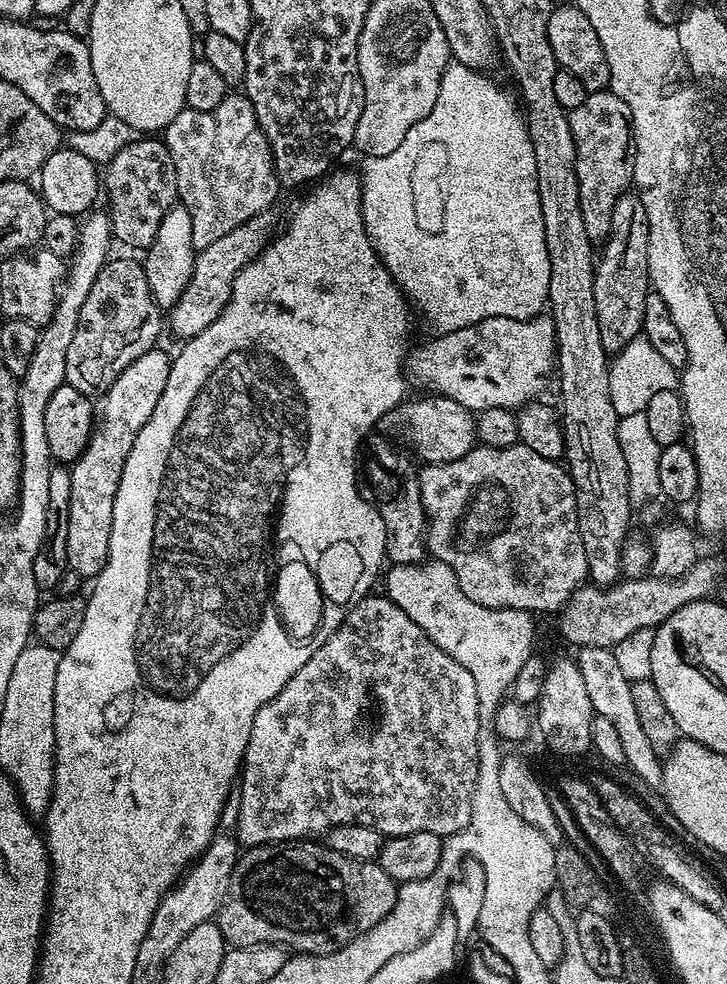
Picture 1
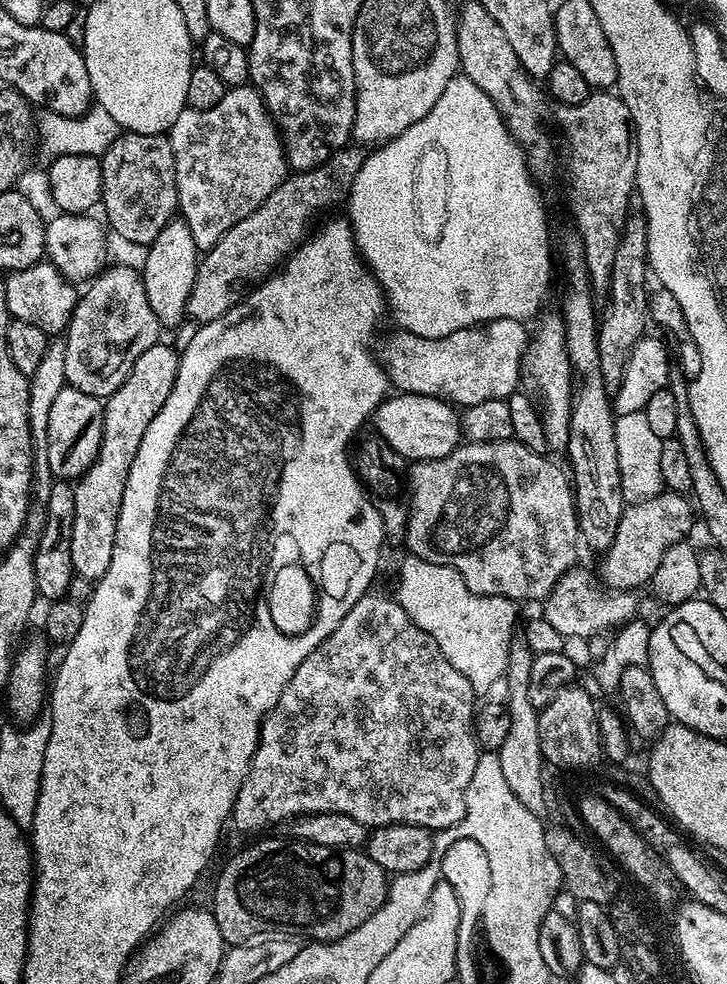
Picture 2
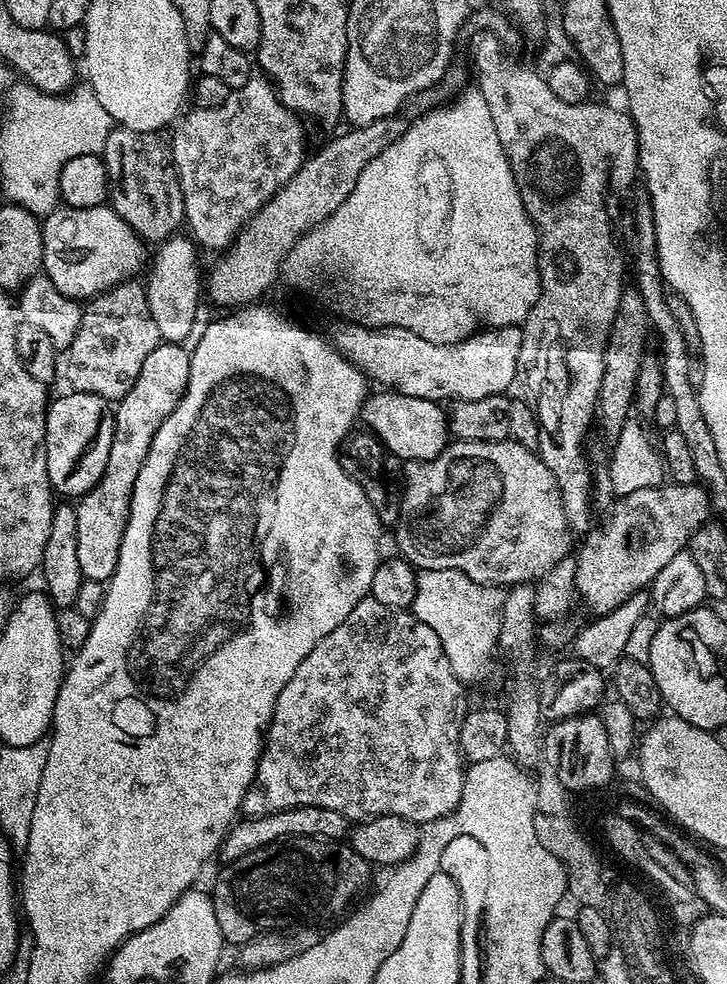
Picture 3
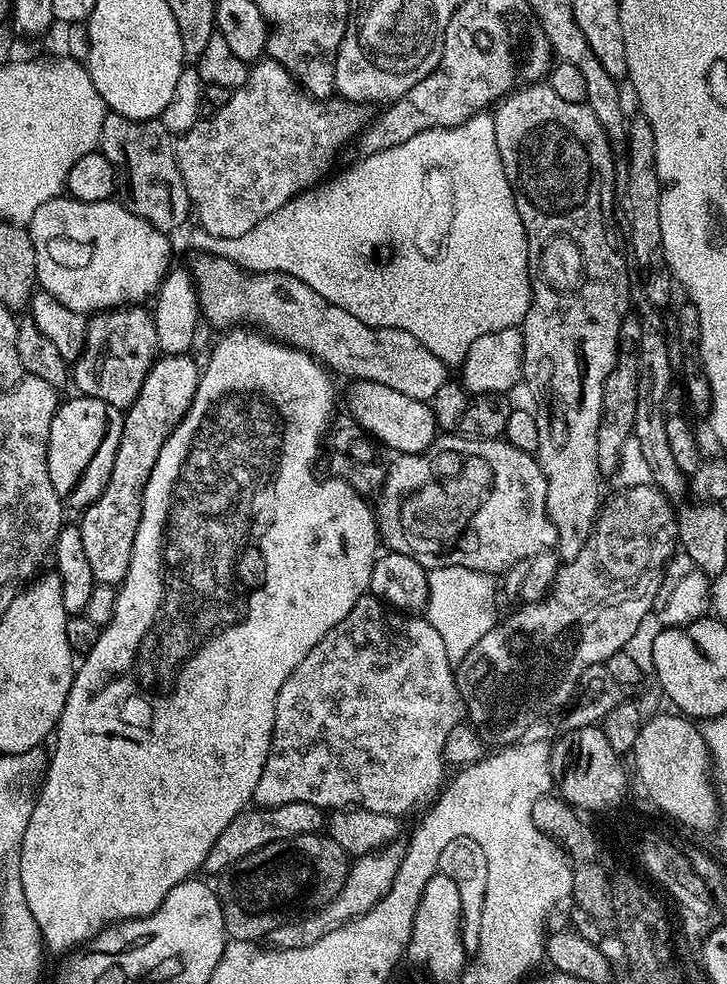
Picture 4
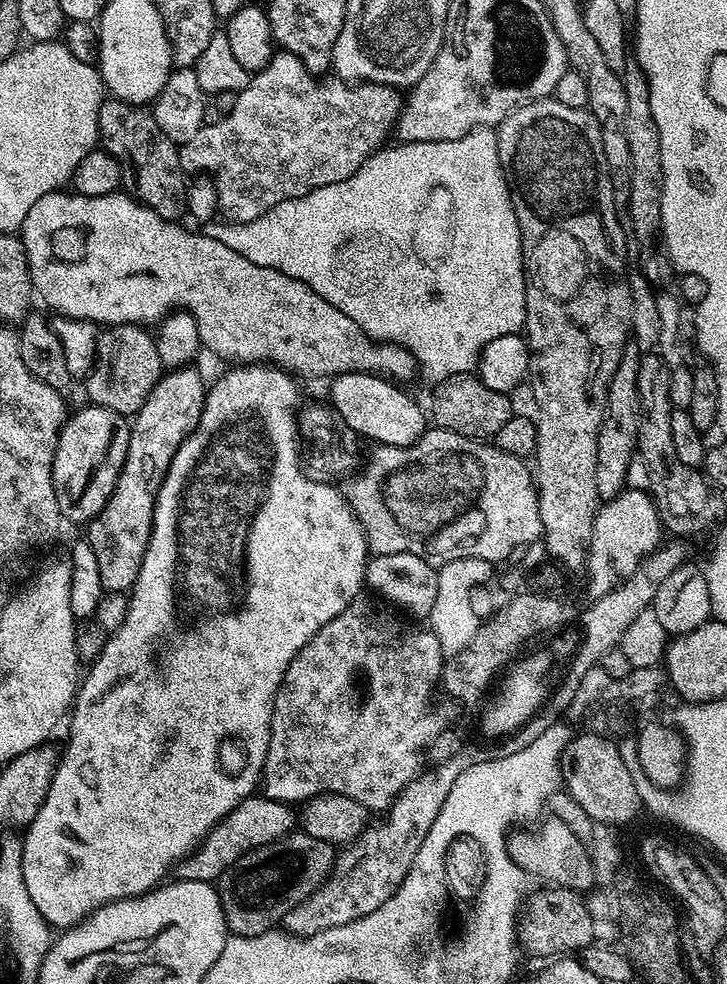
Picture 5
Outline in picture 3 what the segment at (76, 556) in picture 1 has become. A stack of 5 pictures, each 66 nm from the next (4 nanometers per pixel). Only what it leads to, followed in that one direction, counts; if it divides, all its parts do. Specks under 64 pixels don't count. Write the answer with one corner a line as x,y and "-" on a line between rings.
161,342
142,362
138,378
114,408
114,440
102,478
75,505
78,518
78,566
85,581
106,582
118,564
118,550
126,530
134,482
142,470
150,442
158,426
171,414
182,398
190,378
191,353
183,343

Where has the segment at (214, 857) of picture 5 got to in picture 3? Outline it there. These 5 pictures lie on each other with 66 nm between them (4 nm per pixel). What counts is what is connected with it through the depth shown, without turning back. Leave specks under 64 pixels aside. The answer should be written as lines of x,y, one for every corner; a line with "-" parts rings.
298,806
297,808
287,808
281,812
275,812
269,816
250,816
247,818
237,819
236,823
229,828
224,836
223,842
220,844
218,853
219,859
224,859
225,865
233,864
238,858
246,858
246,854
254,854
254,850
262,850
262,846
270,846
279,840
293,840
295,836
302,838
331,840
340,842
349,835
350,821
342,814
338,814
338,810
326,810
322,806

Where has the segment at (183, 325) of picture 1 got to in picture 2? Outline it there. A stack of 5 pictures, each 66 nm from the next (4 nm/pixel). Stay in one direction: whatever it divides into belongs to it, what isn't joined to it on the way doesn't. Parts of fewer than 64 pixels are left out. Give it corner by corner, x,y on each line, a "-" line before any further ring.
350,147
333,152
318,168
285,175
284,181
254,211
246,214
242,222
230,226
215,246
199,257
197,276
188,300
189,317
193,316
200,324
222,318
222,314
229,312
236,303
236,291
247,280
256,282
267,277
305,239
312,216
345,199
345,189
340,187
351,185
365,158
359,147

